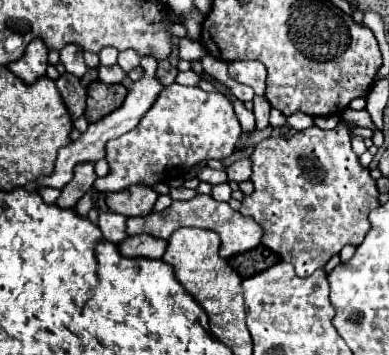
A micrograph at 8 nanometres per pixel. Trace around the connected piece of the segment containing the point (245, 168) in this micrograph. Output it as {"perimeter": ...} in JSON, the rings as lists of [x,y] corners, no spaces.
{"perimeter":[[[242,159],[242,161],[232,163],[232,165],[226,169],[226,173],[228,173],[228,181],[242,183],[242,181],[250,179],[250,173],[252,173],[252,169],[250,169],[250,159]]]}

